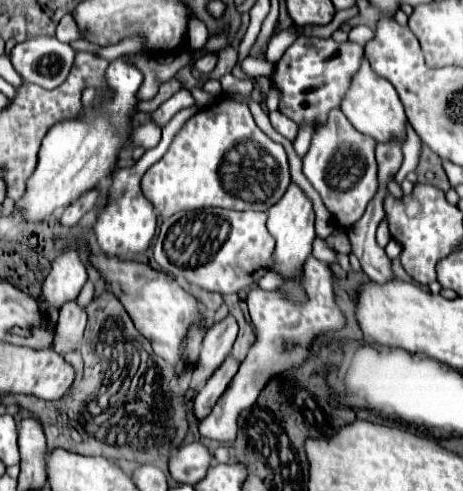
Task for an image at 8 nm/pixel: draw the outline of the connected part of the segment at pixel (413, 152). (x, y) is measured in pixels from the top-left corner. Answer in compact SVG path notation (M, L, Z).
M407 121L406 141L403 144L403 162L394 179L400 185L406 176L417 168L421 152L421 141L416 132Z

